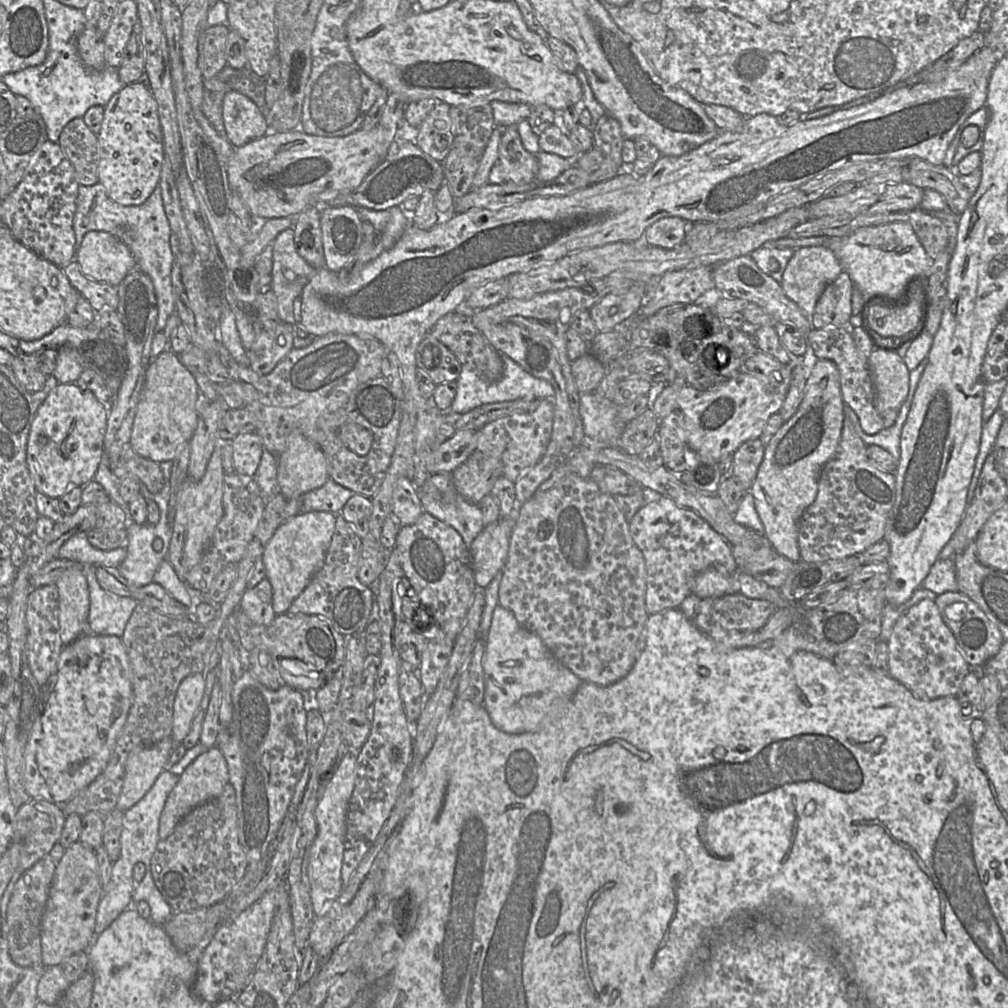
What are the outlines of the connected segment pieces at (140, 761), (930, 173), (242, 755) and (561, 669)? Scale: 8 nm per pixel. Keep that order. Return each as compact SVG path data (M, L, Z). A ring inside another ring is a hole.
M166 737L157 744L130 752L117 808L125 812L138 803L165 770L176 743Z
M911 158L903 162L904 182L922 189L933 189L942 194L951 211L958 215L967 209L973 193L961 182L956 170L944 164L932 165L919 158Z
M247 670L235 681L230 692L224 692L221 699L220 730L215 746L221 750L226 760L229 784L235 791L238 836L248 863L270 861L272 843L287 816L295 786L308 762L306 713L302 692L288 686L270 690L259 683Z
M497 606L484 641L482 666L485 681L484 706L494 726L508 734L531 732L540 727L548 710L557 701L566 701L582 683L571 670L561 664L542 641L520 625L511 611Z

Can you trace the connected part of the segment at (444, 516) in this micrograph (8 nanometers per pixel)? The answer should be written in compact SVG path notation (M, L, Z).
M436 474L417 488L424 508L431 516L449 525L462 537L469 549L473 539L483 530L483 515L479 507L457 493L452 475Z

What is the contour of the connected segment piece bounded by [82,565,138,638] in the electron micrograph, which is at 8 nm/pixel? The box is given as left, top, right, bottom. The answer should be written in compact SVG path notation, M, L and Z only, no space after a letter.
M83 565L82 572L89 588L88 624L91 634L121 638L138 602L133 598L105 591L96 579L93 566Z

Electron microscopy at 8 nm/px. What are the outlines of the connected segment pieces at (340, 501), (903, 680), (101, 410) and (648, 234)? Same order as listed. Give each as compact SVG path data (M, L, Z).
M328 479L322 487L300 496L301 510L302 512L329 512L337 515L354 494L353 491Z
M922 600L906 608L893 625L886 644L888 674L919 699L956 697L963 679L971 670L959 651L953 634L943 623L934 600Z
M57 383L38 408L26 448L26 464L37 492L60 499L69 489L91 482L104 453L107 410L77 383Z
M679 217L662 218L646 229L642 240L650 245L666 249L679 247L685 240L687 223L692 222Z

